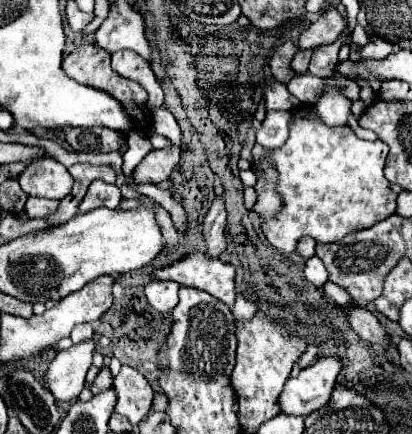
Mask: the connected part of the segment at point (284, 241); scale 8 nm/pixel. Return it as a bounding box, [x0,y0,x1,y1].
[262,116,396,254]

